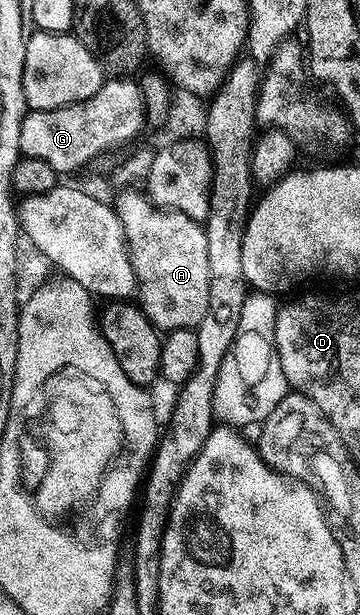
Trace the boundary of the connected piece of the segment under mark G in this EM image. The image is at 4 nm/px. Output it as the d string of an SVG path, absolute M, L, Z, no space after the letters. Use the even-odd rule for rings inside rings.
M109 78L102 84L99 90L95 90L95 94L91 98L87 98L83 102L77 102L71 106L63 106L59 110L29 110L26 111L23 118L23 126L19 130L19 146L21 147L20 155L22 157L29 157L31 159L38 159L42 162L47 162L47 165L51 166L53 171L58 174L64 174L64 172L77 172L84 164L92 162L96 156L101 156L104 152L109 152L112 148L117 148L120 144L125 144L128 140L133 140L141 132L141 127L146 127L147 117L145 114L145 103L143 102L143 94L141 93L141 85L136 79L133 78Z

